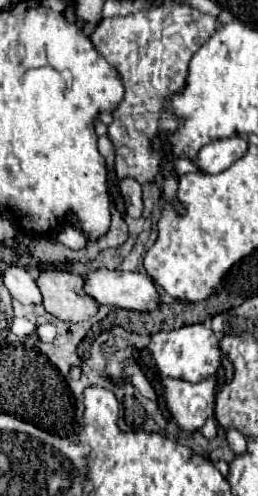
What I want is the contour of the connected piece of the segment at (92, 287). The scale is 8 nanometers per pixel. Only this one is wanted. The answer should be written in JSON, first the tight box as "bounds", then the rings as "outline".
{"bounds":[83,268,159,310],"outline":[[[93,268],[83,274],[83,292],[97,304],[127,310],[153,310],[159,304],[155,284],[147,274]]]}

